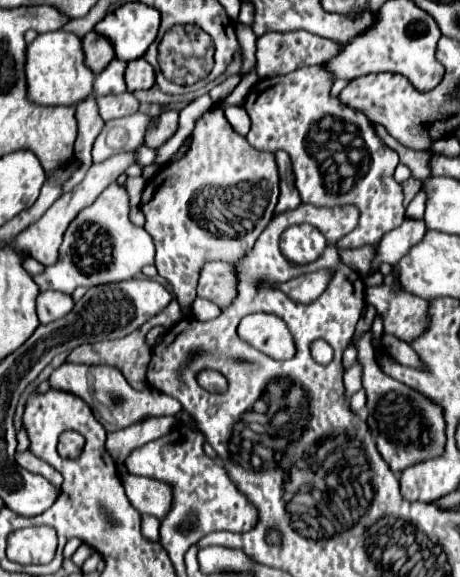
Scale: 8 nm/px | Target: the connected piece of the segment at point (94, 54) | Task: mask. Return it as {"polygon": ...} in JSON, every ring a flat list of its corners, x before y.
{"polygon":[[87,32,83,38,83,54,85,54,85,62,87,62,87,68,91,68,91,72,97,76,113,58,115,58,115,52,113,52,113,46,109,44,107,38,99,36,97,32]]}

